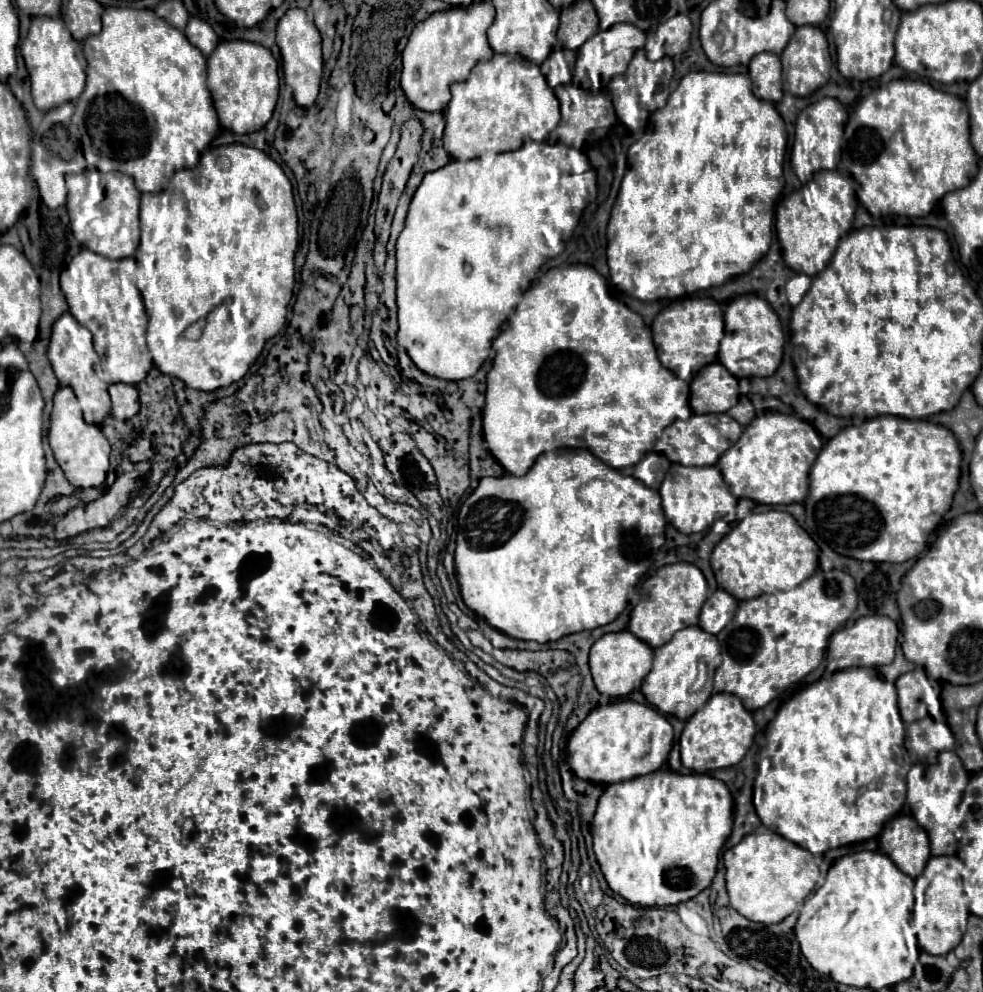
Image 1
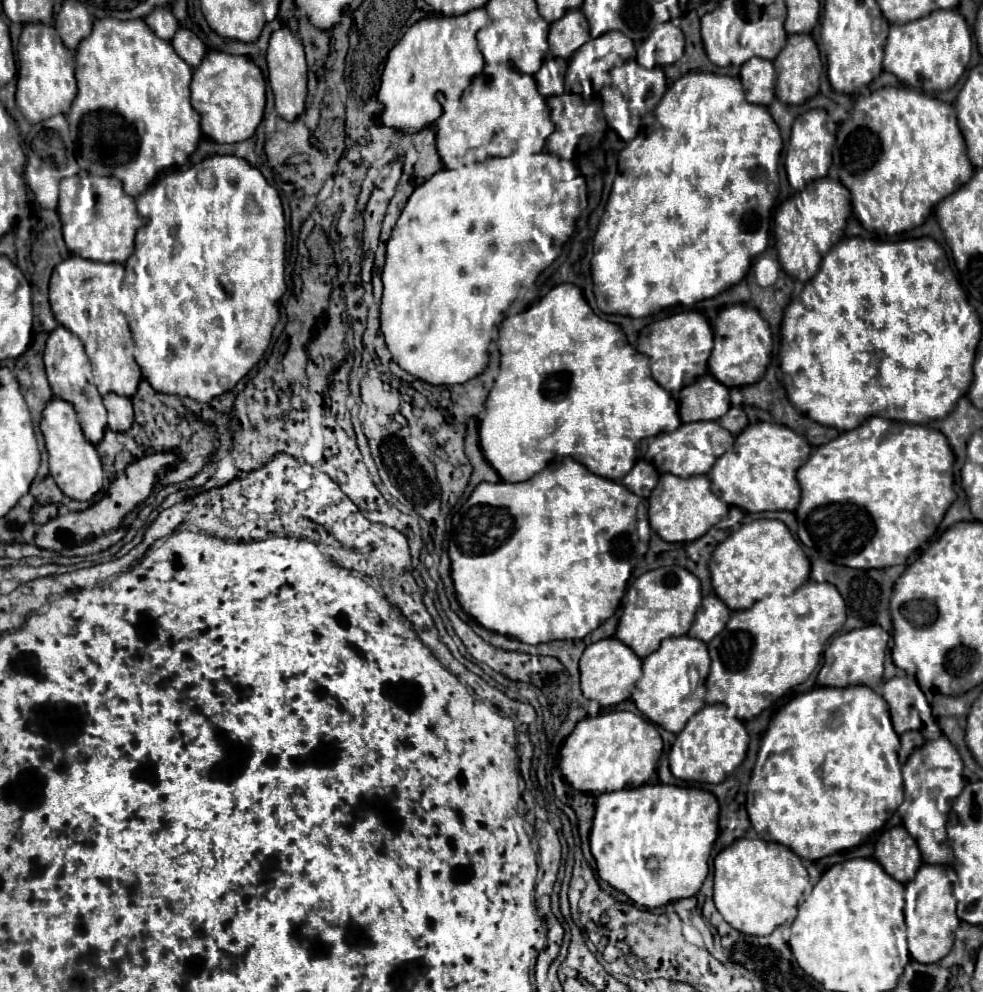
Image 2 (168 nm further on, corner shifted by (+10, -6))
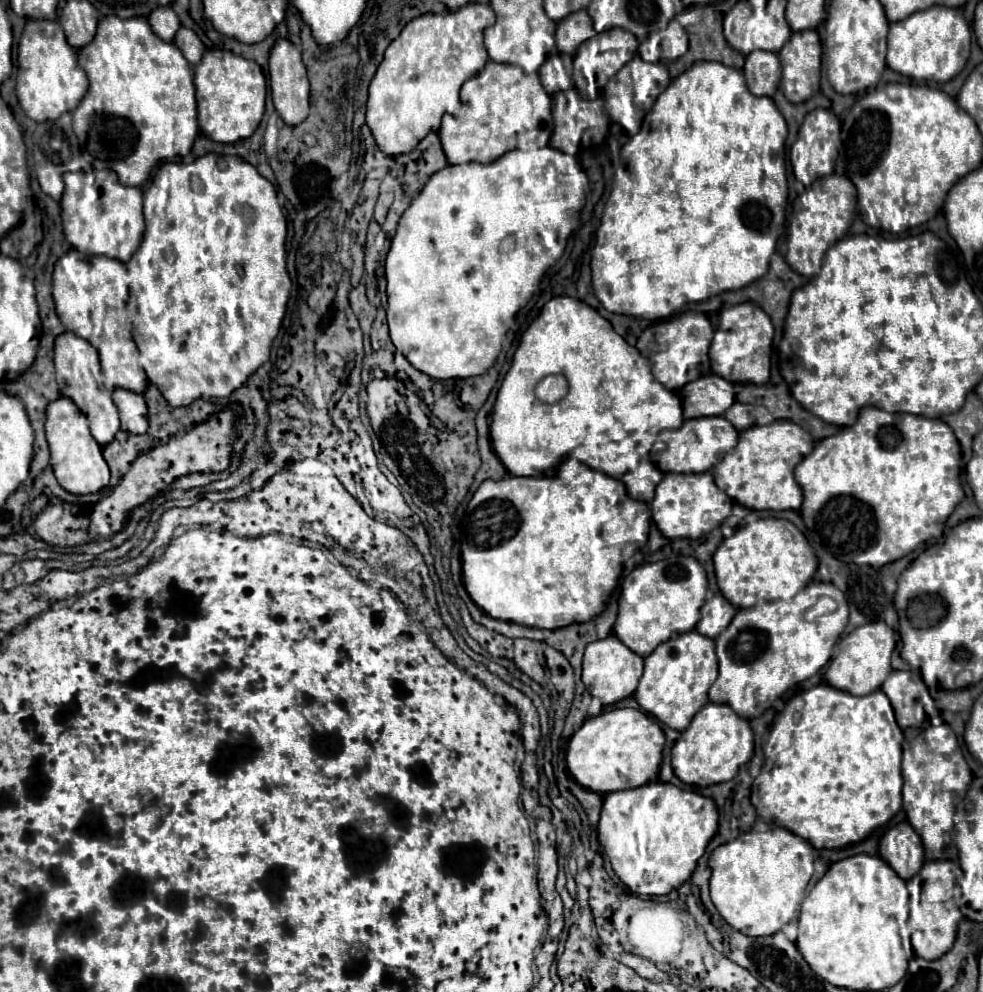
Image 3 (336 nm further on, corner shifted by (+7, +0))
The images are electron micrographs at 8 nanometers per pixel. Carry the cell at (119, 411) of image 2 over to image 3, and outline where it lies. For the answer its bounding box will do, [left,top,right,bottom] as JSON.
[113,388,147,434]

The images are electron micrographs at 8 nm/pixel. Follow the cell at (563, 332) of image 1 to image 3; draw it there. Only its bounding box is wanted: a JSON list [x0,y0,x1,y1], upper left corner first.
[489,296,683,478]

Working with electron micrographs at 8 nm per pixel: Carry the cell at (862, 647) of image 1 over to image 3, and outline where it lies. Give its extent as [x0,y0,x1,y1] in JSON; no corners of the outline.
[825,622,895,696]

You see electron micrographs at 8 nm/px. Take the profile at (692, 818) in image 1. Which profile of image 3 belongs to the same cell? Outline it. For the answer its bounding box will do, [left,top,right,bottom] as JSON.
[597,782,719,896]

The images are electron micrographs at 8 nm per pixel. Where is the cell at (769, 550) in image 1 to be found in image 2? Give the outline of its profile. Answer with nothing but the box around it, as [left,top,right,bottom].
[710,520,810,610]

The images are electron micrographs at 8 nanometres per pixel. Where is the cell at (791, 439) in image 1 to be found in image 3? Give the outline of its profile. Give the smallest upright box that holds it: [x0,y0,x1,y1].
[713,420,813,510]

